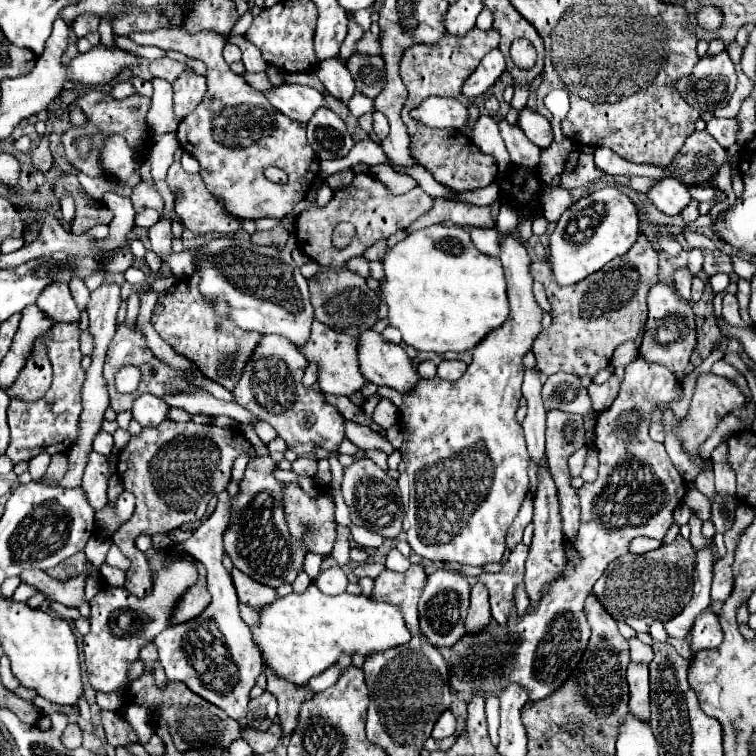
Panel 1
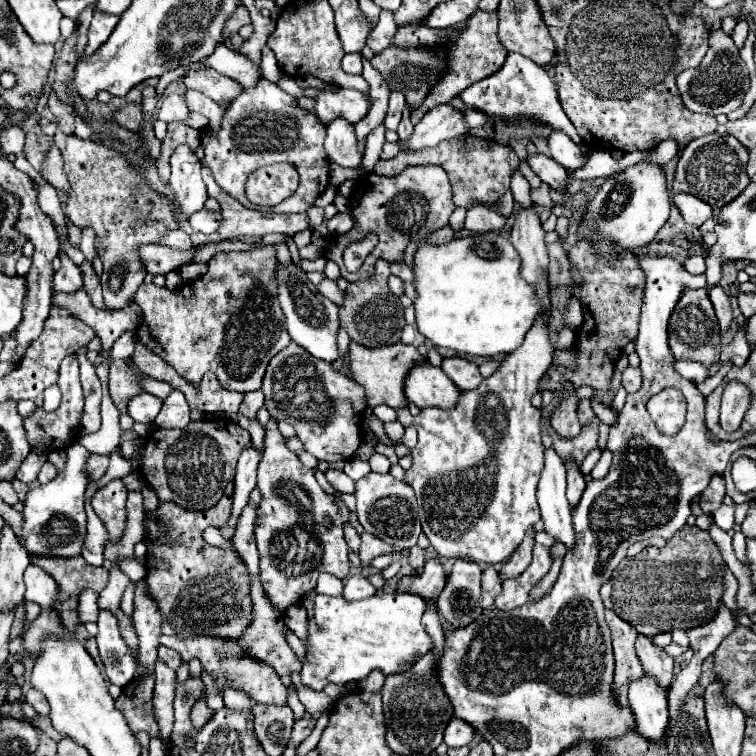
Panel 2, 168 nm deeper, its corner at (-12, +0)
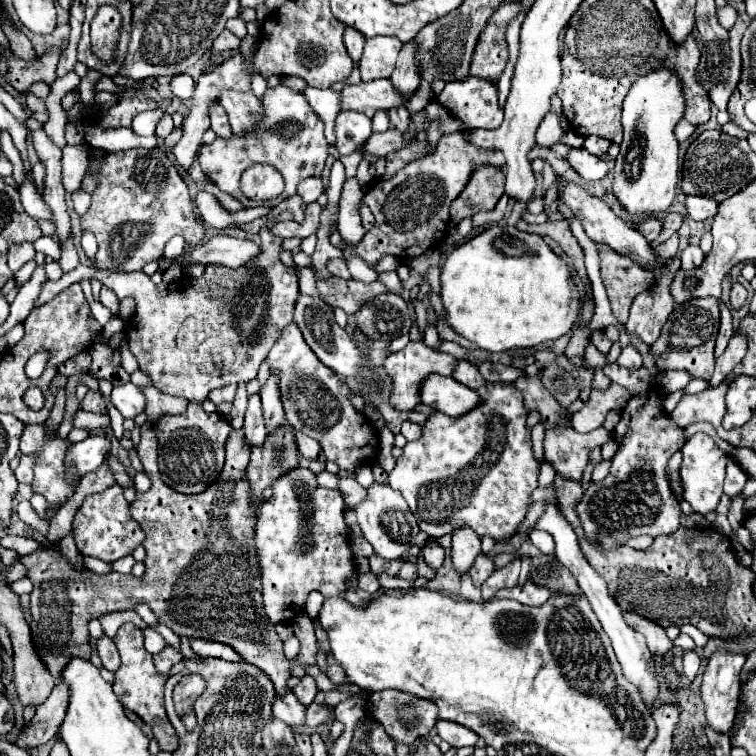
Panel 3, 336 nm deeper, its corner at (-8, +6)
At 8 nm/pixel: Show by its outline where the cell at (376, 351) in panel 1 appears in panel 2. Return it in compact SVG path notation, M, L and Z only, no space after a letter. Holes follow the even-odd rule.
M430 363L416 365L406 377L406 397L416 407L440 407L452 409L458 403L460 389L444 375L440 367L432 367Z

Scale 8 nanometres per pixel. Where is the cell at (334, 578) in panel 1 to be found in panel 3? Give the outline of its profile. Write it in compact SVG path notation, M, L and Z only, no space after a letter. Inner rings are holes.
M366 573L366 575L358 575L358 587L368 591L368 593L376 593L380 589L378 579L374 573Z

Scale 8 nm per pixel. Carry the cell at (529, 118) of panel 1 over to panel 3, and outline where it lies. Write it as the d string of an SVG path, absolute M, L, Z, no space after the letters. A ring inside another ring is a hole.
M568 149L568 163L574 167L574 171L588 179L588 181L594 181L594 179L602 179L606 177L608 173L608 165L600 159L600 157L594 157L592 153L588 153L586 149Z

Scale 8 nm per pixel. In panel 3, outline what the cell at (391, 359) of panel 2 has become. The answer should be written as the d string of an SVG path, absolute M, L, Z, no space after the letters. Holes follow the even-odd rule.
M410 341L404 349L390 353L384 357L384 371L390 375L392 379L392 391L390 391L390 405L396 411L412 411L418 403L418 387L420 381L424 381L424 377L428 373L440 373L440 375L452 375L454 367L456 367L456 359L448 353L440 353L440 351L432 351L424 345L424 341Z

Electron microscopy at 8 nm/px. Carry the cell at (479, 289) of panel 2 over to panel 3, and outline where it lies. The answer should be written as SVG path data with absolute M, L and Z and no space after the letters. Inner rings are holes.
M492 225L466 243L452 249L442 263L440 275L440 299L444 305L444 323L478 345L484 351L510 351L520 347L536 347L546 341L554 341L570 331L576 323L578 313L578 287L572 281L568 263L562 261L554 251L544 243L540 235L518 231L508 225Z

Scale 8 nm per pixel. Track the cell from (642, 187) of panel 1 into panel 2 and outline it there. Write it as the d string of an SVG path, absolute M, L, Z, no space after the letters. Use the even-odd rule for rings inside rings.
M718 133L704 135L700 139L694 139L682 149L672 193L690 193L706 201L708 205L720 209L726 203L734 201L750 183L746 167L748 167L748 149L736 137Z

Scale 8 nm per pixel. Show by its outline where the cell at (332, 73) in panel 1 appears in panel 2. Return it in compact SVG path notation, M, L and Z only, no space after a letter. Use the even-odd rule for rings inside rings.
M348 53L348 55L344 55L342 67L344 67L346 73L360 75L362 73L362 55L360 53Z

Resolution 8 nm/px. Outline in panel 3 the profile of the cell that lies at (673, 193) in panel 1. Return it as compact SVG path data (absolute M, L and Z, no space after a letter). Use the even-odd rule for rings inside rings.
M688 195L686 197L686 211L694 221L706 221L718 213L718 203L712 199Z

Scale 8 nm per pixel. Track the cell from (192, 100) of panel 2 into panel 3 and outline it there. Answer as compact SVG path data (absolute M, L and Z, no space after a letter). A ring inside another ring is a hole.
M210 103L208 113L210 113L210 123L212 123L210 129L212 129L218 137L224 137L224 139L226 139L228 135L232 135L232 129L230 129L230 125L228 125L228 117L226 117L224 109L220 109L218 103Z

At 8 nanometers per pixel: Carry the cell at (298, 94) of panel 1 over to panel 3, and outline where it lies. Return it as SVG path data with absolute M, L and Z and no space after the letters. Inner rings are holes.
M390 79L362 81L358 85L346 85L342 89L342 109L358 111L368 117L374 117L378 109L392 109L406 105L408 99L402 97L390 83Z

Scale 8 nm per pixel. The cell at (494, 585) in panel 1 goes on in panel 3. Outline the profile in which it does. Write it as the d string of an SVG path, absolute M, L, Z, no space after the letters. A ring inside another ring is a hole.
M528 579L524 585L516 585L512 589L500 589L492 599L516 599L524 605L536 607L536 605L542 605L544 601L548 601L548 597L550 597L550 591L546 587Z

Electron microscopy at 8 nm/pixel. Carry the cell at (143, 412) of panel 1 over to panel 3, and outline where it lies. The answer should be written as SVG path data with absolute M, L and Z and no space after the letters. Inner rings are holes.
M124 383L124 385L116 385L112 389L112 405L124 415L134 419L136 415L146 411L146 397L142 393L140 387L136 387L134 383Z

